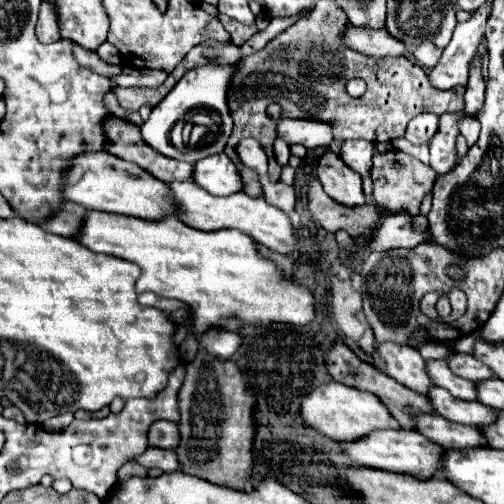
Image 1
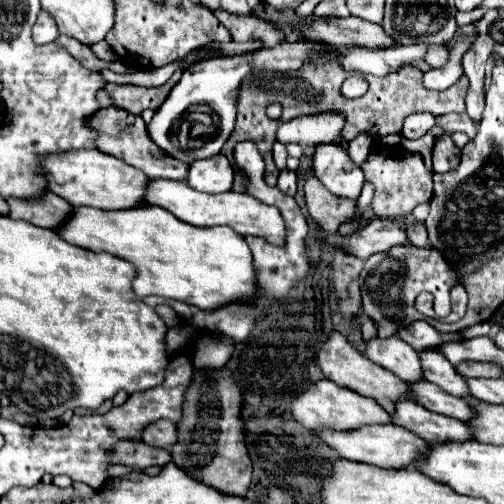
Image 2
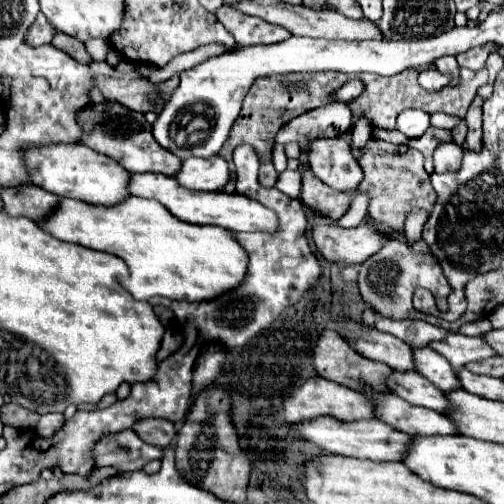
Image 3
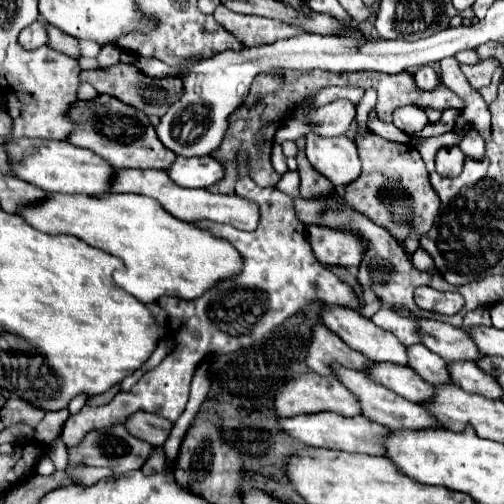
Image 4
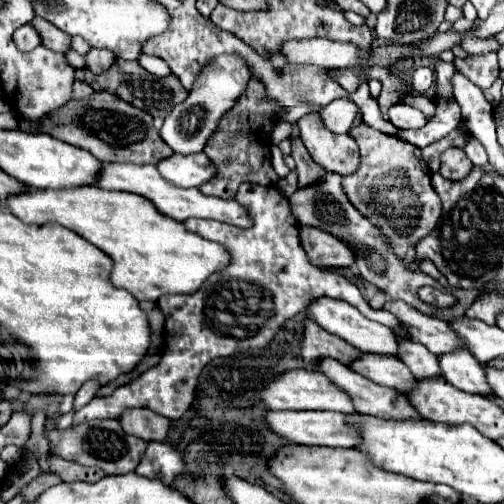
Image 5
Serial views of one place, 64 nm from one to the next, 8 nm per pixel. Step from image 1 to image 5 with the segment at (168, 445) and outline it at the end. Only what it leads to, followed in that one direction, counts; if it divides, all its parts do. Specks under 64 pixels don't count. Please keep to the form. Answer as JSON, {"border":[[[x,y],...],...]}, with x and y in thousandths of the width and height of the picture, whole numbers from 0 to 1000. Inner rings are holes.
{"border":[[[262,810],[250,813],[238,829],[238,841],[246,857],[274,865],[290,877],[325,877],[329,861],[337,853],[337,833],[286,810]]]}

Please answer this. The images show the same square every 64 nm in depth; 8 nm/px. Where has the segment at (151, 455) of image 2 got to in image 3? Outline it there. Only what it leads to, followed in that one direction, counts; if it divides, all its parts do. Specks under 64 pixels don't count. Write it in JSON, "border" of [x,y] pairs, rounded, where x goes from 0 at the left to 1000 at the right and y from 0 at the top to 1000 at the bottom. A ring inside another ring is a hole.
{"border":[[[262,853],[206,865],[198,881],[190,881],[190,925],[226,925],[238,937],[282,933],[298,913],[321,913],[325,893],[310,885],[294,885],[282,877]]]}

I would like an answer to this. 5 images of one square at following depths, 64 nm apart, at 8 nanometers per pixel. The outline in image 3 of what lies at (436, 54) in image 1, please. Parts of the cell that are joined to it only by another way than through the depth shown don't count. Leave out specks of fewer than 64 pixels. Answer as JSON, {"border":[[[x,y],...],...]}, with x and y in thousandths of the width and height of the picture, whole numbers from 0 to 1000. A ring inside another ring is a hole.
{"border":[[[881,111],[881,115],[873,115],[873,119],[861,119],[861,131],[865,131],[873,143],[897,143],[901,155],[897,155],[893,167],[909,167],[909,159],[913,159],[913,135],[909,135],[901,111]]]}

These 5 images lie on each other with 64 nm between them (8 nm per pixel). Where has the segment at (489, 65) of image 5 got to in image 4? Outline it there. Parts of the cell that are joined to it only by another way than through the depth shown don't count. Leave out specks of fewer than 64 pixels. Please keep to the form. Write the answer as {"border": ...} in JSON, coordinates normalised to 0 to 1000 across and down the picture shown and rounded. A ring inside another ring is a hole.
{"border":[[[956,119],[952,127],[942,129],[913,127],[913,135],[921,141],[921,151],[929,159],[929,167],[940,179],[952,179],[956,171],[968,171],[972,167],[972,155],[976,155],[976,143],[988,131],[992,131],[988,119]]]}

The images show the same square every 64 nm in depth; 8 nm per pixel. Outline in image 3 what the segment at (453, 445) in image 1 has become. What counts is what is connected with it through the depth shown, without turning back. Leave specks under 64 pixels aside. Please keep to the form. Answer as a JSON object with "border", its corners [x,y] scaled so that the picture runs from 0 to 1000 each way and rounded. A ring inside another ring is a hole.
{"border":[[[762,782],[754,794],[750,786],[734,786],[746,798],[746,825],[774,841],[786,853],[798,853],[813,865],[889,865],[909,861],[897,833],[881,821],[857,817],[849,810],[833,810],[810,802],[786,782]]]}

